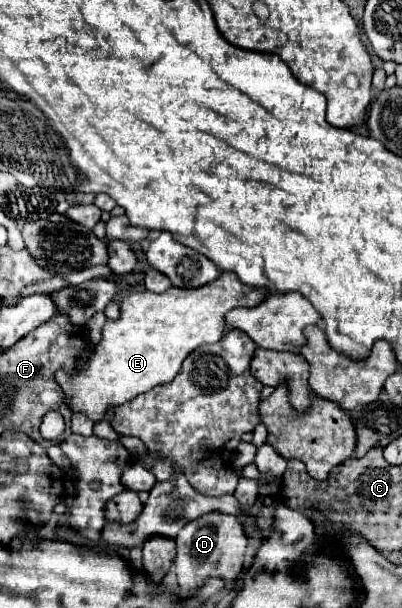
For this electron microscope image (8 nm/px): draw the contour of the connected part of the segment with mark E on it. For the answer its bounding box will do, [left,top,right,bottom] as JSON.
[56,272,264,422]

